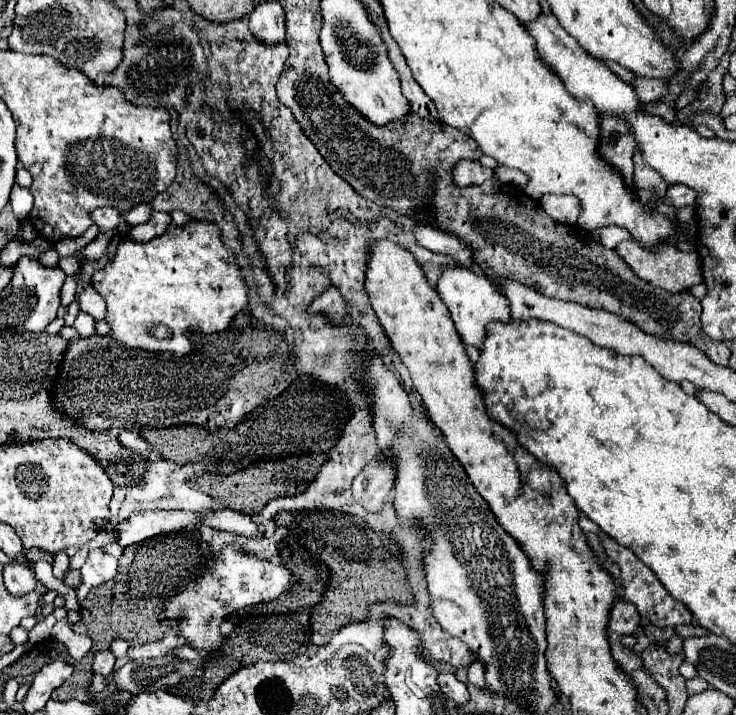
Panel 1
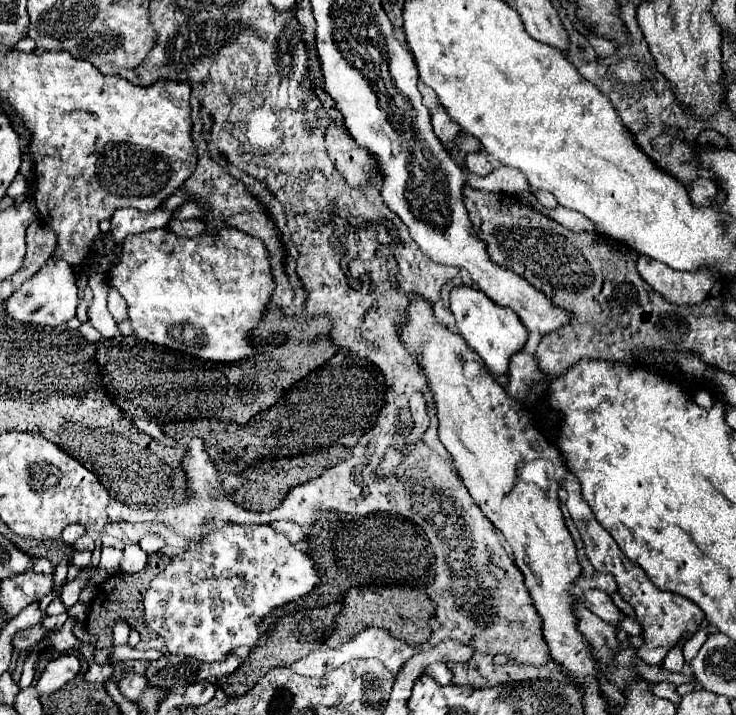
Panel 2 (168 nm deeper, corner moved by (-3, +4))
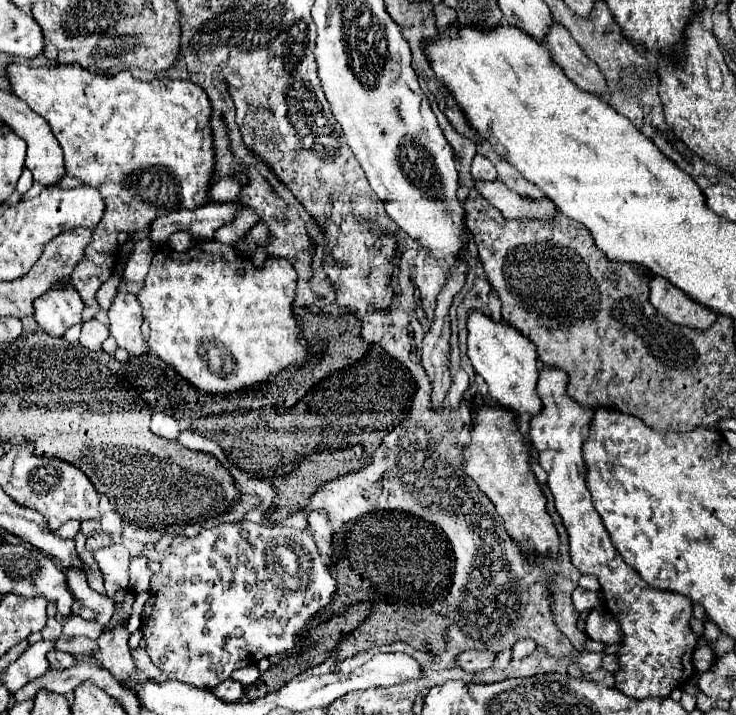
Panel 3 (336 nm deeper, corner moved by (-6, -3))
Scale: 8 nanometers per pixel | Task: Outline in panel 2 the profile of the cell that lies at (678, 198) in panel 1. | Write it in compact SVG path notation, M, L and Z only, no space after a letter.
M697 178L689 188L689 196L691 196L691 202L695 206L713 206L717 192L719 190L717 190L715 182L705 180L705 178Z

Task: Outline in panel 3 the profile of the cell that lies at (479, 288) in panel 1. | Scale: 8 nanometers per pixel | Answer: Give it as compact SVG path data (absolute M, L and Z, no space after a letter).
M472 309L468 315L468 357L476 373L488 383L488 395L500 405L512 409L514 413L536 415L542 409L542 401L536 393L536 345L528 341L520 331L516 331L506 321L494 321L480 309Z

